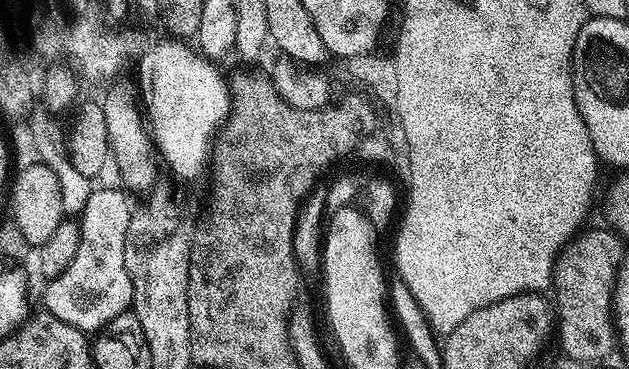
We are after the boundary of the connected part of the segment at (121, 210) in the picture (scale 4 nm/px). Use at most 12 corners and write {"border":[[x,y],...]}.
{"border":[[93,187],[74,262],[43,285],[46,311],[85,334],[132,306],[133,209]]}

